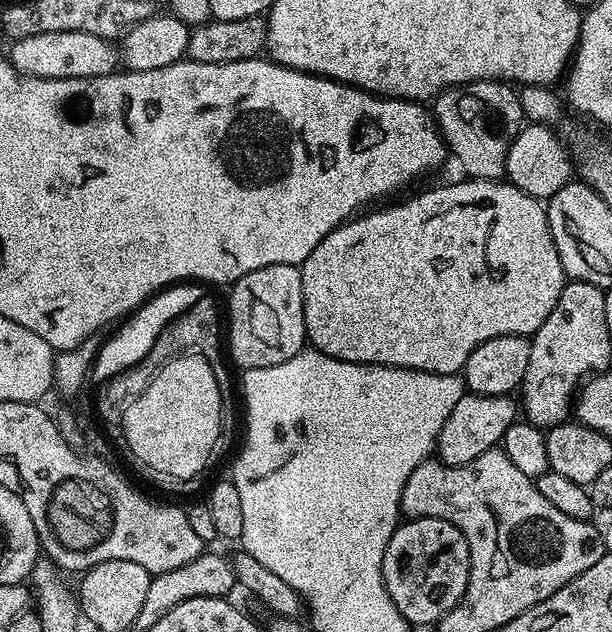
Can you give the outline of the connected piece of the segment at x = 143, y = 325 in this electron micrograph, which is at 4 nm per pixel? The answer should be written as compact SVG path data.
M180 282L165 287L154 294L143 305L139 306L120 325L122 325L108 340L101 343L94 361L91 364L90 378L98 384L105 383L116 374L134 366L142 360L158 338L160 332L171 320L194 306L198 300L206 296L203 285L196 282Z

